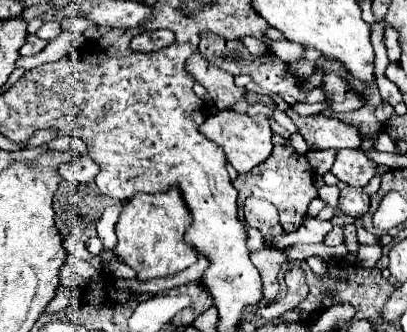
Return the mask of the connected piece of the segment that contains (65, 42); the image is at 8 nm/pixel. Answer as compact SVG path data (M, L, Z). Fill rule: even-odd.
M63 31L59 37L49 41L47 47L41 53L37 53L33 57L19 57L17 59L17 67L33 69L37 65L43 65L43 63L49 63L49 61L57 61L57 59L65 57L69 51L73 51L75 47L79 47L81 43L83 43L83 35L71 33L71 31Z

